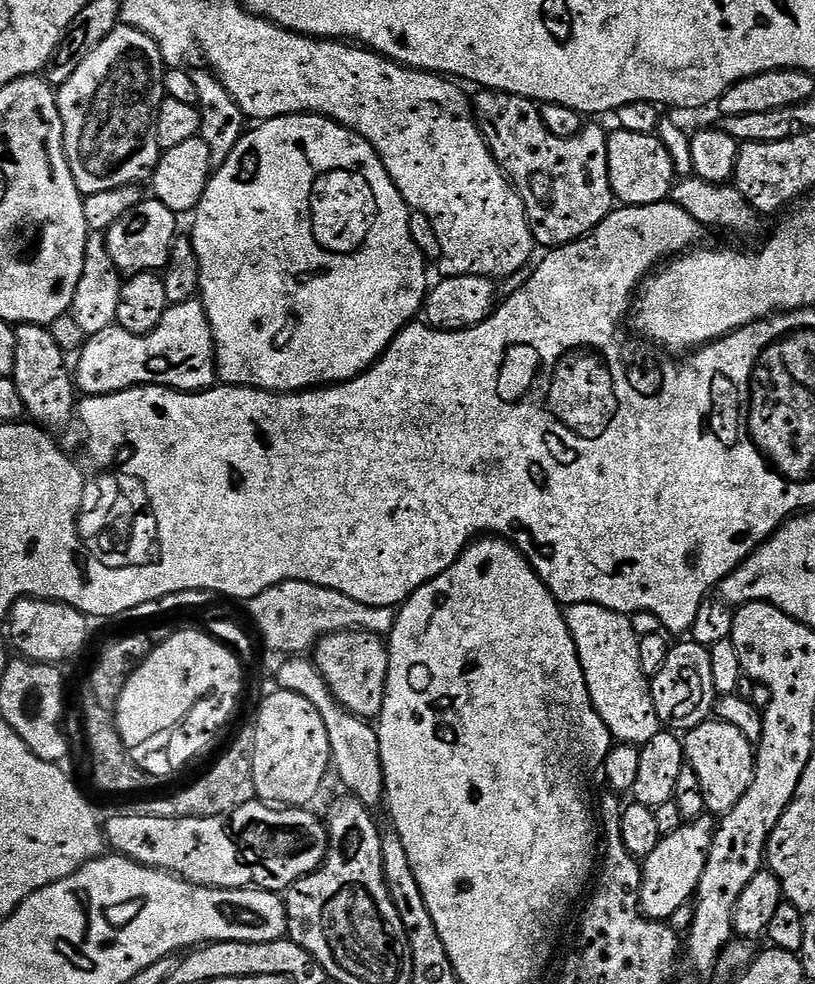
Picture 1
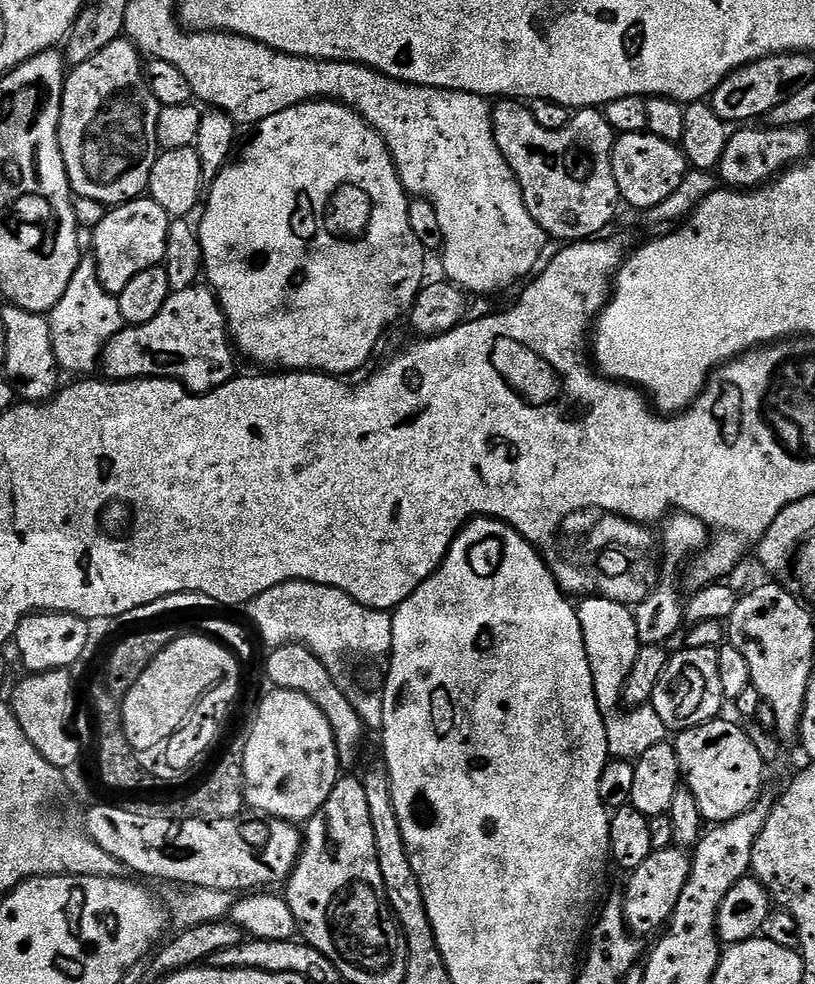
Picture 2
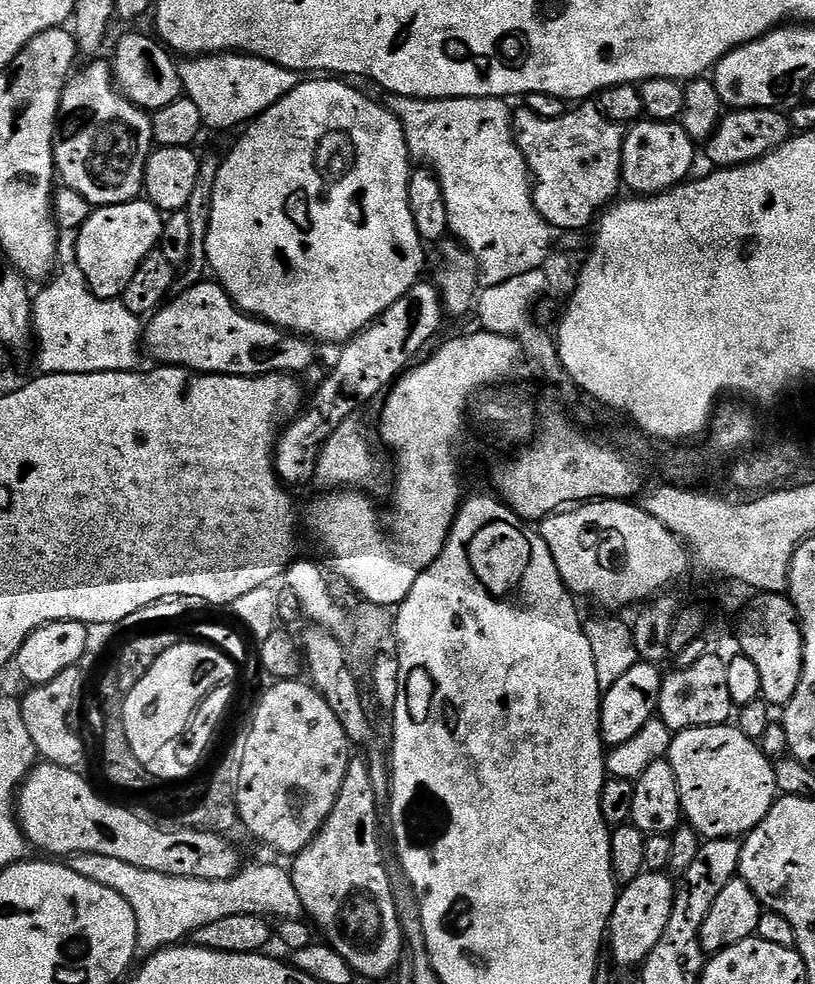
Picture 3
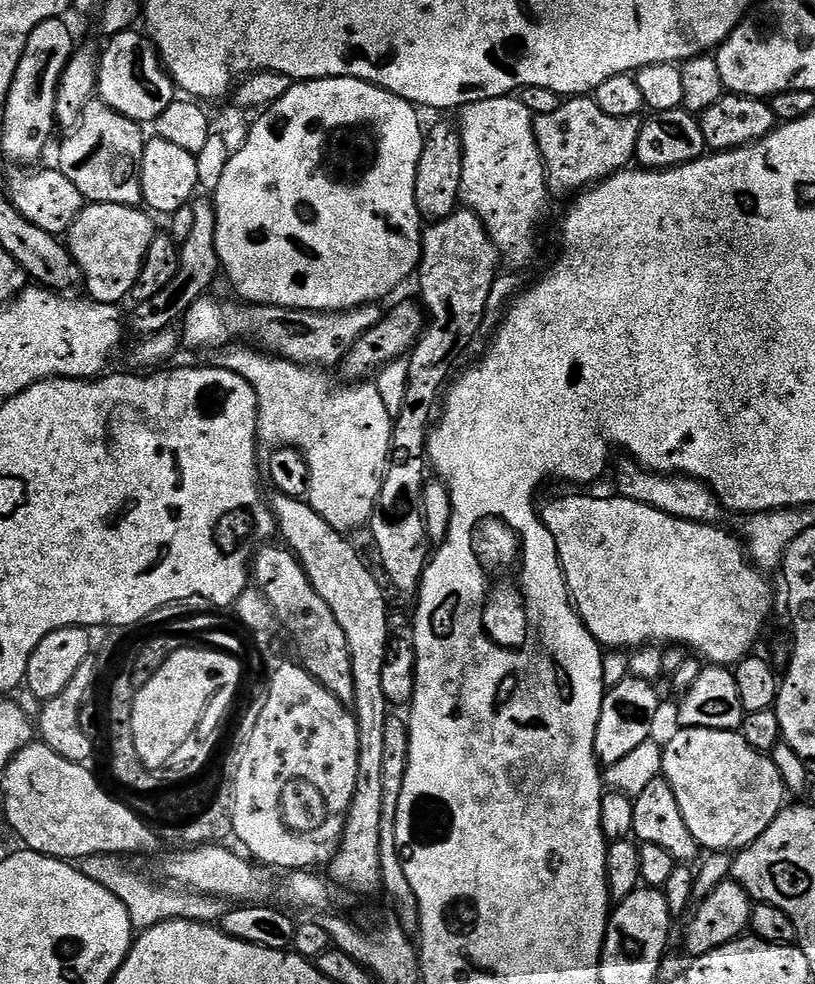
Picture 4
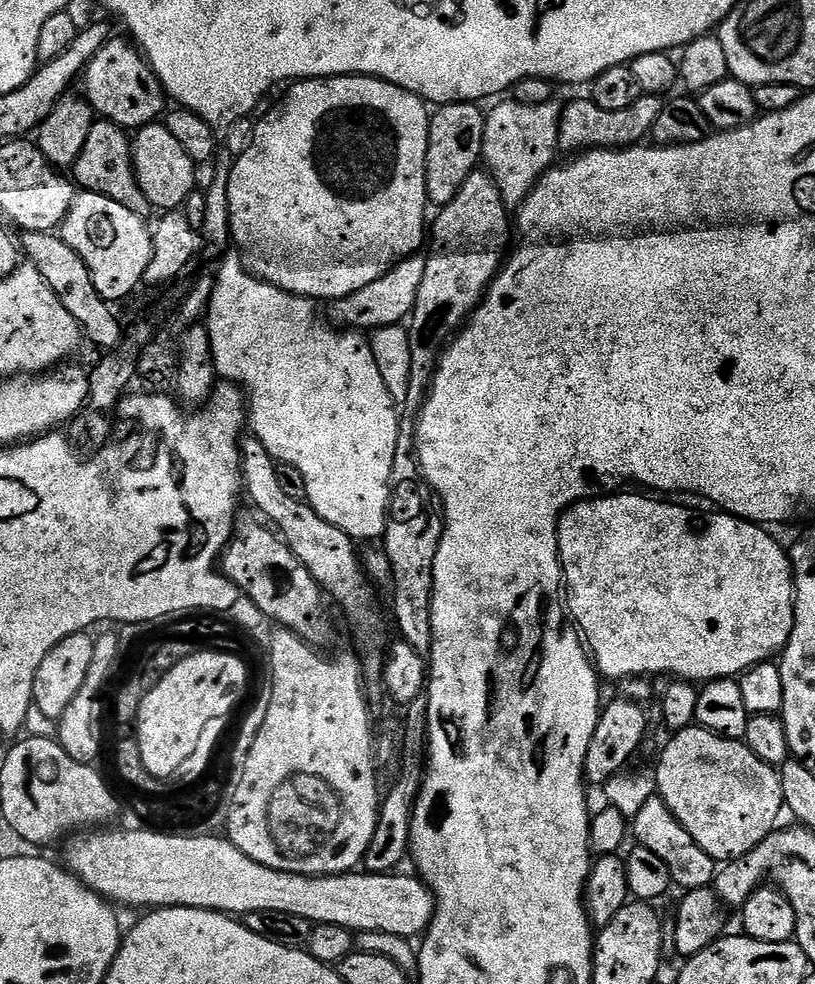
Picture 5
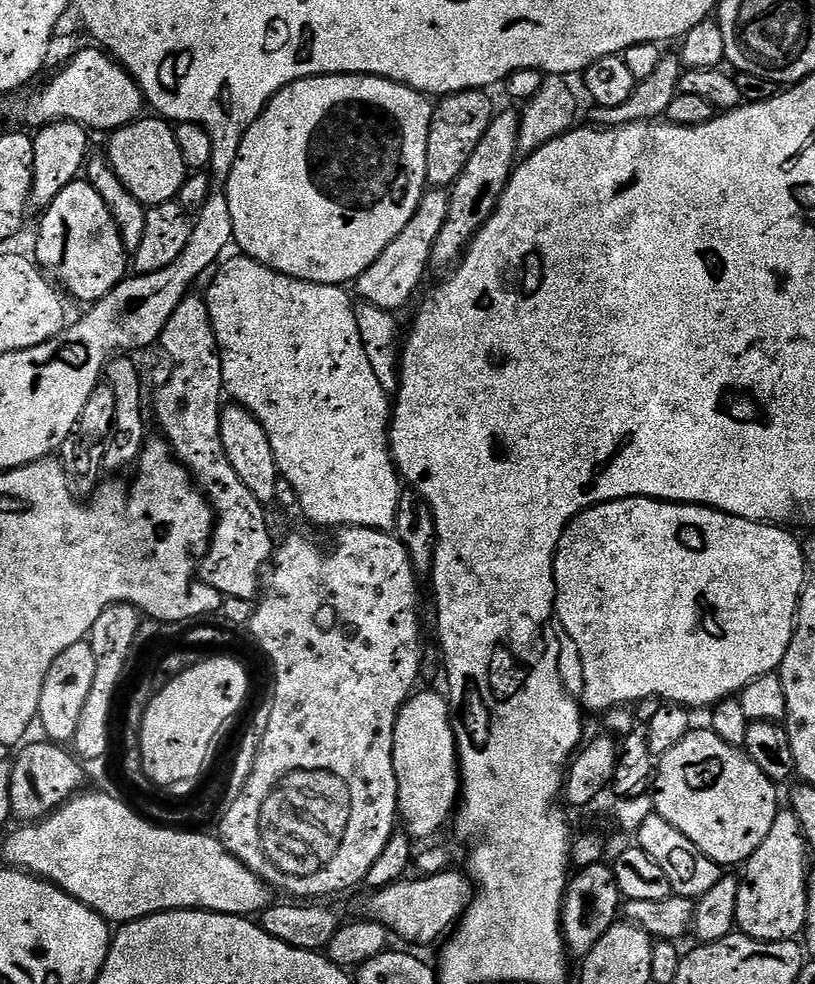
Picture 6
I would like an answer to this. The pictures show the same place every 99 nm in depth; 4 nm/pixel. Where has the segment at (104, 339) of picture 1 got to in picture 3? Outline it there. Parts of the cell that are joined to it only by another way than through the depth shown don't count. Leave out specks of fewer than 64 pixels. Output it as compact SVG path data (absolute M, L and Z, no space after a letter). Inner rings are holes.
M211 283L185 287L181 296L173 295L147 321L142 348L156 359L157 365L188 368L210 376L253 377L301 374L315 362L313 341L248 315L229 298L220 283Z

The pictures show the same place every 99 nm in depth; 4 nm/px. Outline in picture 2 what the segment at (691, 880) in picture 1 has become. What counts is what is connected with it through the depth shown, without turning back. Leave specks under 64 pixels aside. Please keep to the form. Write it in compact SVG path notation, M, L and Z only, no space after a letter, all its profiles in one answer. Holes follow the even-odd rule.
M679 847L654 850L642 866L630 873L628 889L622 892L624 901L624 923L633 933L652 932L655 928L663 929L674 914L674 906L678 906L678 898L682 898L682 886L686 886L686 878L692 869L689 853L679 852Z

